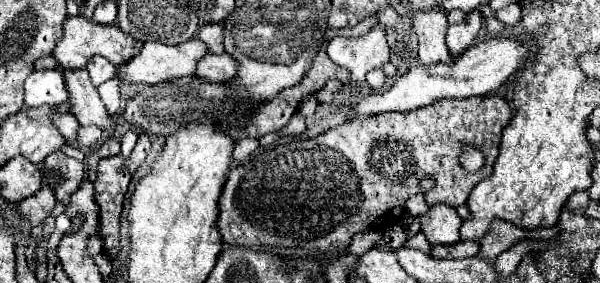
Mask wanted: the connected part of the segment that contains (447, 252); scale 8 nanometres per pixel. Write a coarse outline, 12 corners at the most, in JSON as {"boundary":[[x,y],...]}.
{"boundary":[[460,240],[432,246],[436,258],[468,258],[480,252],[480,242]]}

